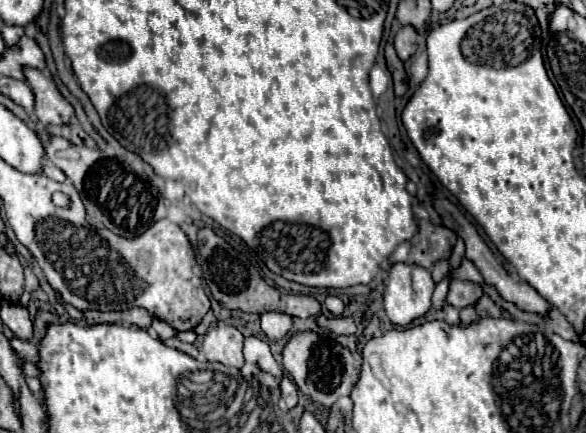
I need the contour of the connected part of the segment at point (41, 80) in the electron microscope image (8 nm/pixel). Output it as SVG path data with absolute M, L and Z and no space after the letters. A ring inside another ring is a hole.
M23 68L25 78L35 94L35 114L43 124L55 124L55 126L67 126L71 124L71 118L75 116L75 108L61 96L55 82L35 68Z

